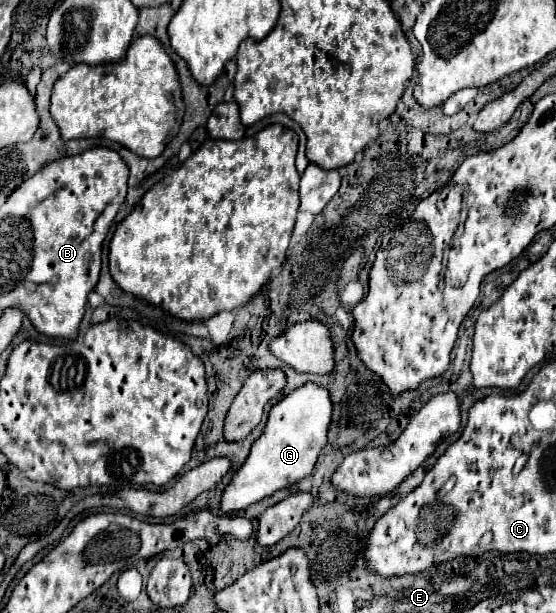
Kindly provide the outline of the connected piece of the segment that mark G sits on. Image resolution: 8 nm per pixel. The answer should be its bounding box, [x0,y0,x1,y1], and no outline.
[221,383,331,511]

